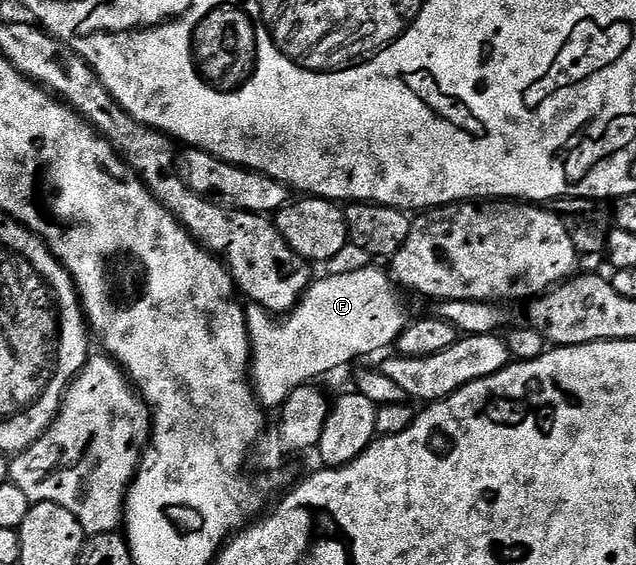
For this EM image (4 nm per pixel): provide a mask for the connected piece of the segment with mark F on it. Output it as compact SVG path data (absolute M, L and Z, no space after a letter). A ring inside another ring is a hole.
M359 267L328 279L316 278L294 311L284 318L287 319L284 323L278 323L275 320L278 318L264 307L246 308L253 352L253 386L264 408L282 408L299 387L319 381L322 375L362 355L375 355L398 340L408 325L409 316L399 300L400 292L392 276L383 271Z

